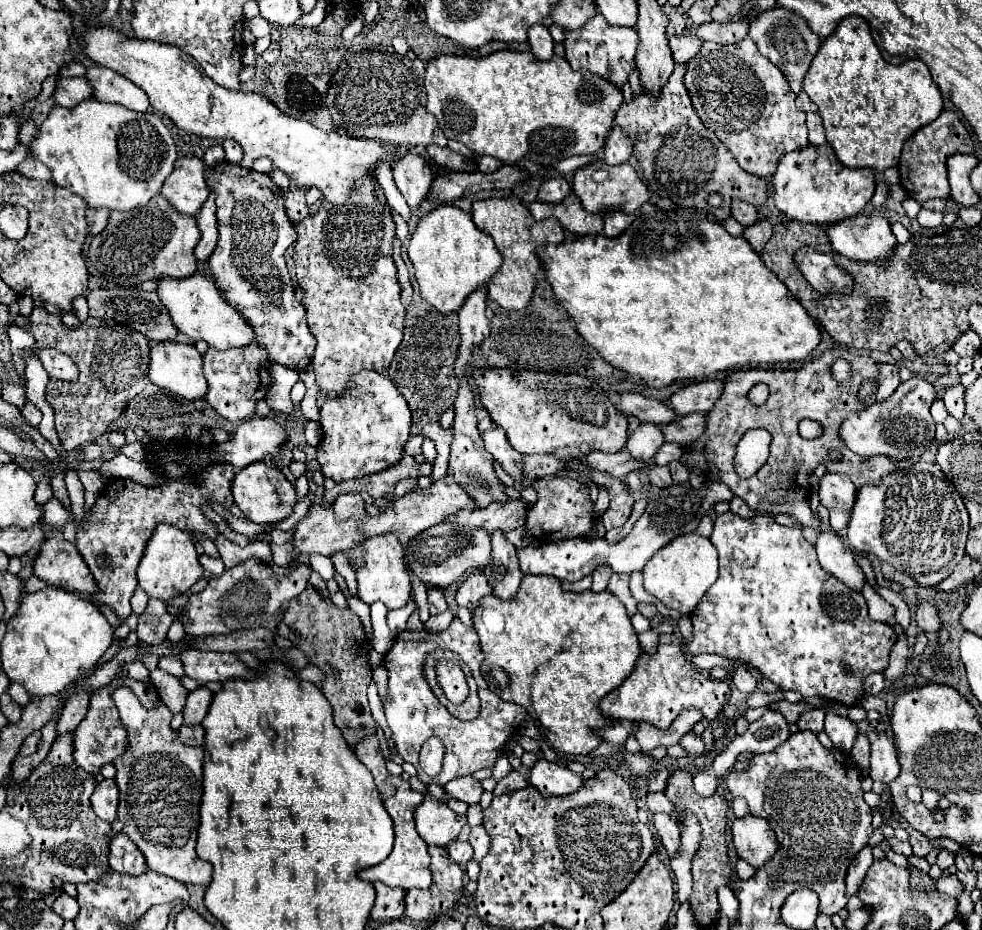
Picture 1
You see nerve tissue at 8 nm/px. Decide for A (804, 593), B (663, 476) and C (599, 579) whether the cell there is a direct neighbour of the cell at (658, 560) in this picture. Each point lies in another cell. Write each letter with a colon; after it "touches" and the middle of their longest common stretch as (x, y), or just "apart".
A: touches (717, 575)
B: apart
C: apart

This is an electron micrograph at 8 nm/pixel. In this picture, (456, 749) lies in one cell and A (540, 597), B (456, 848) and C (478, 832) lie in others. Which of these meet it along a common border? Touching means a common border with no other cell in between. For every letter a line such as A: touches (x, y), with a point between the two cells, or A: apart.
A: touches (486, 681)
B: apart
C: apart

